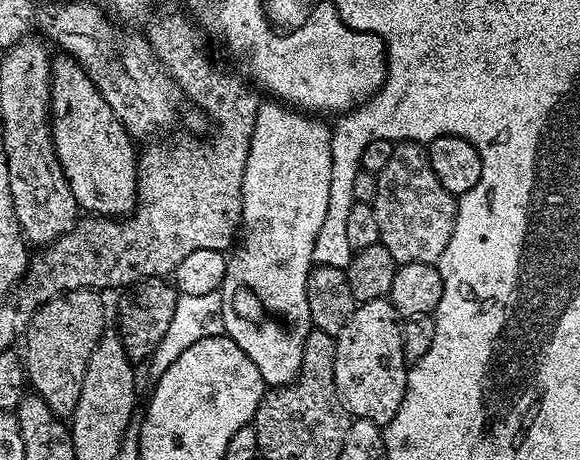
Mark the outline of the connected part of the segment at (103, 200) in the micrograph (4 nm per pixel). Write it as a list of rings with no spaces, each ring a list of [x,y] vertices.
[[[59,54],[52,59],[51,62],[51,137],[55,140],[55,149],[57,150],[57,158],[61,162],[61,170],[65,174],[65,178],[69,182],[69,186],[73,190],[73,198],[76,204],[84,213],[92,216],[109,216],[112,218],[122,218],[135,211],[135,201],[137,193],[135,187],[139,181],[139,166],[137,163],[137,148],[133,143],[130,134],[125,130],[125,126],[117,118],[117,114],[113,114],[113,110],[109,106],[109,102],[102,94],[95,89],[94,82],[89,78],[87,71],[80,66],[79,61],[73,56]]]

